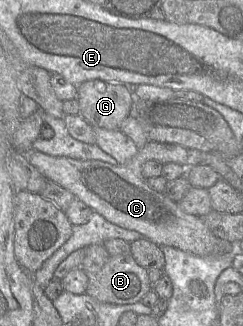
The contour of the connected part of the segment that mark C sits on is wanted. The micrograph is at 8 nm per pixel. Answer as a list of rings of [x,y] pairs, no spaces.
[[[149,141],[139,148],[136,155],[126,164],[117,165],[100,160],[52,156],[38,151],[28,153],[27,160],[49,182],[57,183],[69,190],[109,222],[135,230],[159,246],[172,246],[198,256],[224,254],[217,251],[218,237],[210,231],[203,217],[184,212],[178,203],[165,193],[152,189],[143,176],[142,166],[148,160],[157,160],[162,164],[190,163],[188,149],[181,145]]]

